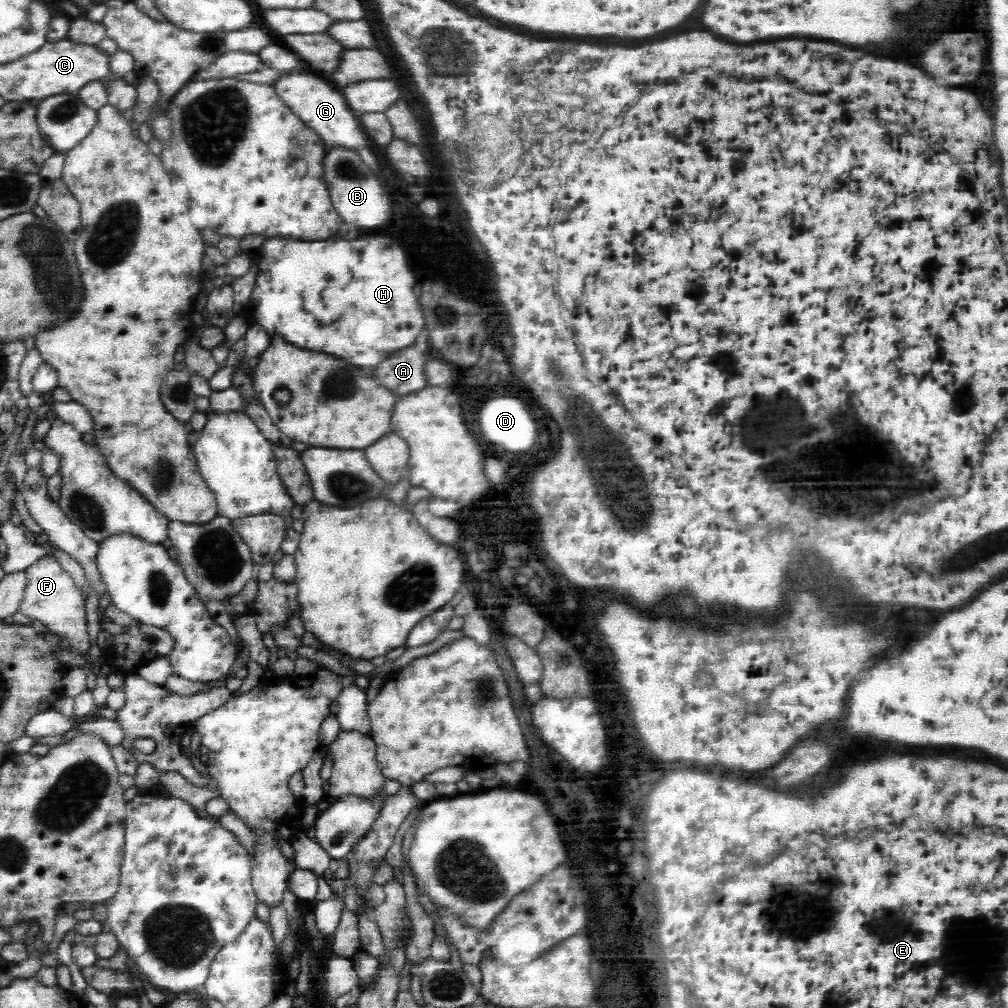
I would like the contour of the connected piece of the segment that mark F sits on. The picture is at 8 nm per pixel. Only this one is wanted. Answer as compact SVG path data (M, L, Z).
M51 556L39 558L26 568L26 586L24 596L20 600L19 611L32 619L37 626L44 627L65 638L78 654L86 654L90 650L90 641L86 632L86 598L84 592L75 585L70 573Z

